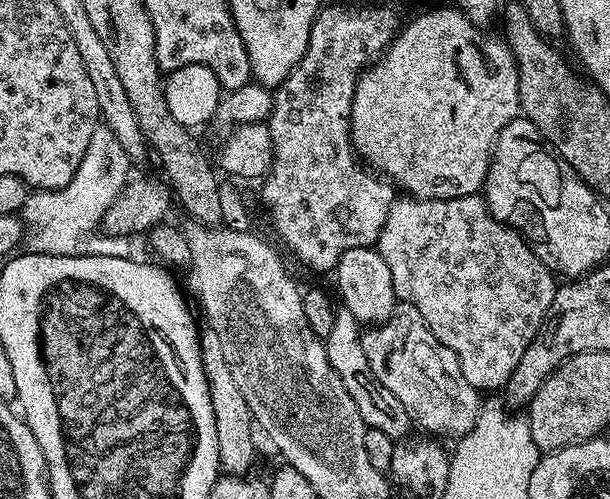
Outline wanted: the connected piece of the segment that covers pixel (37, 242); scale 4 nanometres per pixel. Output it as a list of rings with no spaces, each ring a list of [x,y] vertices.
[[[101,125],[94,129],[90,145],[78,173],[72,180],[57,191],[33,190],[24,203],[22,219],[29,228],[36,227],[36,232],[29,234],[26,247],[29,252],[38,255],[97,255],[98,257],[129,258],[129,240],[122,235],[88,235],[104,221],[106,209],[120,193],[129,178],[130,160],[126,149],[118,141],[108,126]]]

